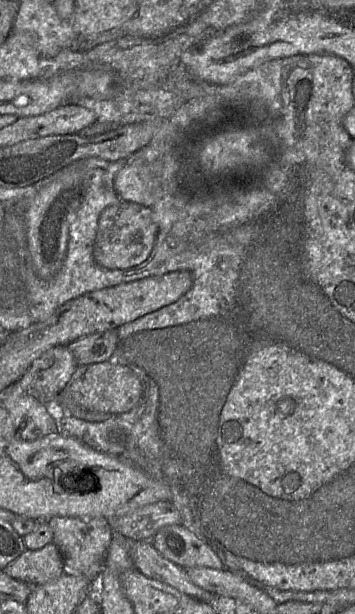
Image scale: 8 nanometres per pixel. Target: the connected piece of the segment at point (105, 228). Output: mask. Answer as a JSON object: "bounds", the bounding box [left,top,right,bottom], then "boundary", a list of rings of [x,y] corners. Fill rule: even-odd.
{"bounds":[93,201,158,269],"boundary":[[[123,201],[108,206],[99,218],[93,246],[95,262],[106,269],[128,269],[147,260],[158,240],[158,224],[153,221],[152,211],[138,203]]]}

